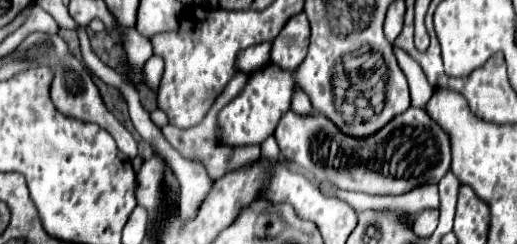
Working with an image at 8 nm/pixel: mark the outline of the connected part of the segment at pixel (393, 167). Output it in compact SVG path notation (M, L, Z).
M410 107L406 113L394 117L384 129L366 139L352 139L338 133L338 127L322 115L298 117L288 111L276 131L274 139L282 157L298 167L310 171L312 179L328 181L346 191L374 193L374 195L402 195L426 183L438 183L452 163L450 135L426 113L426 109Z

